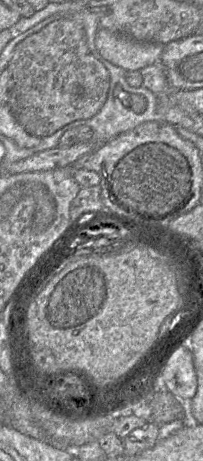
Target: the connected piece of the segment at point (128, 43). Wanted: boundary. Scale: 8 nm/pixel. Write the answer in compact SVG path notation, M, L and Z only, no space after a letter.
M99 28L95 44L102 58L126 71L140 71L160 62L164 45L137 42L128 36Z

